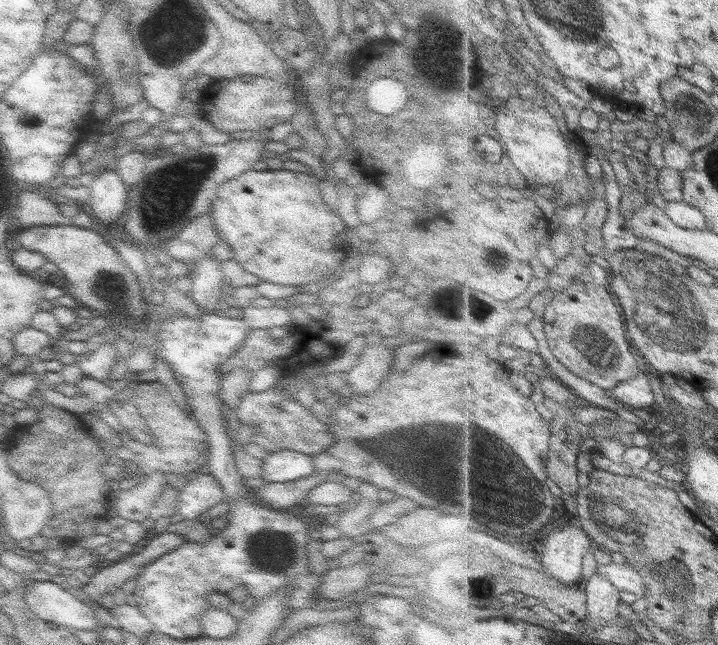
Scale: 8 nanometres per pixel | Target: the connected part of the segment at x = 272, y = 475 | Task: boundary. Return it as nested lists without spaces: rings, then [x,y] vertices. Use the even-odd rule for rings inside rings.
[[[280,450],[269,454],[264,460],[264,480],[268,483],[282,483],[300,480],[316,470],[314,457],[296,450]]]

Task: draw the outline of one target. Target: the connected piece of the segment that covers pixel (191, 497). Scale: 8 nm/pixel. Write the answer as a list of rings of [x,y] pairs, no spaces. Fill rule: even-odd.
[[[198,473],[196,479],[188,479],[187,485],[180,490],[177,512],[180,513],[182,519],[191,521],[197,519],[208,509],[224,501],[224,499],[222,483],[216,477],[212,473]]]

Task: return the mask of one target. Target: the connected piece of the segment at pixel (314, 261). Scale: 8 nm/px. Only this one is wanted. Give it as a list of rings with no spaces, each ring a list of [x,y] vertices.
[[[251,169],[245,174],[240,174],[240,177],[224,182],[213,201],[212,210],[214,225],[218,227],[220,239],[226,239],[226,243],[234,250],[232,259],[236,259],[248,274],[254,274],[260,281],[278,286],[301,288],[324,278],[334,277],[340,263],[350,260],[353,239],[346,238],[351,235],[345,222],[335,206],[332,208],[324,202],[318,184],[320,180],[315,176],[285,169]]]

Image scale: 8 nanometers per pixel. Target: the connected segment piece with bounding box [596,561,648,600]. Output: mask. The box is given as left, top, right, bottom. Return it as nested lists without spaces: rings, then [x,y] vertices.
[[[612,561],[607,565],[600,564],[596,573],[610,579],[622,592],[632,592],[638,598],[646,600],[648,586],[644,574],[630,563],[618,564]]]

